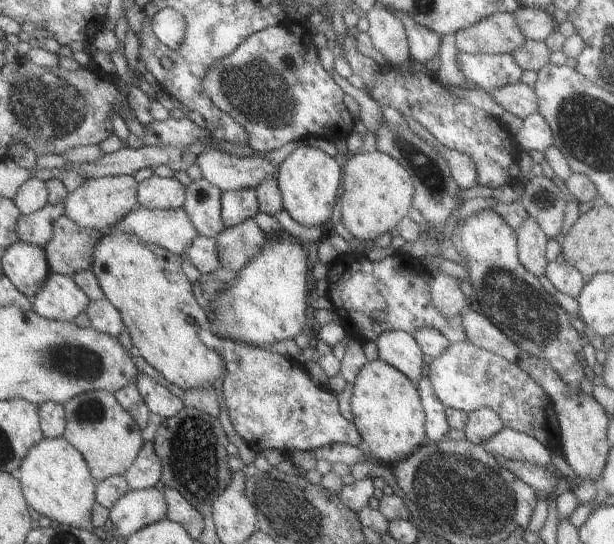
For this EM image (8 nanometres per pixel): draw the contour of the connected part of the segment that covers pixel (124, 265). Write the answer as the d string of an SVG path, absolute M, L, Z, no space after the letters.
M115 231L100 236L92 246L91 258L90 271L97 279L102 296L120 314L134 346L134 353L161 374L166 382L175 384L183 391L212 387L215 379L221 375L223 362L217 352L203 345L197 337L197 330L207 327L208 320L201 303L192 295L192 284L181 271L180 256L153 243L139 240L132 234Z

